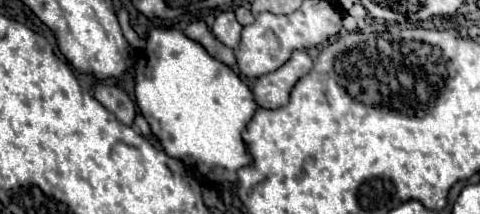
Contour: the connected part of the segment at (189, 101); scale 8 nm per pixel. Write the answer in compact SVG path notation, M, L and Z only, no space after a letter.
M176 29L148 31L148 45L142 57L146 63L136 63L136 103L150 123L152 133L162 141L164 151L212 183L234 183L236 171L250 163L250 155L242 141L242 129L258 109L248 85L230 67L212 59L200 43Z

